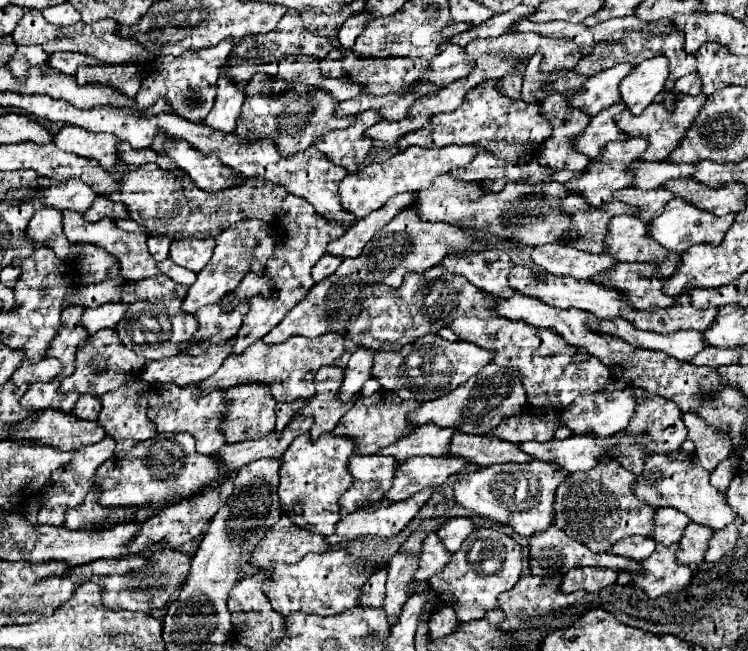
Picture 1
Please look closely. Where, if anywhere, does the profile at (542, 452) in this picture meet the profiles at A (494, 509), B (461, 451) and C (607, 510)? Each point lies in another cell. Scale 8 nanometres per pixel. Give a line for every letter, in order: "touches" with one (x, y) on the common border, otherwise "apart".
A: touches (551, 463)
B: touches (525, 452)
C: touches (588, 469)

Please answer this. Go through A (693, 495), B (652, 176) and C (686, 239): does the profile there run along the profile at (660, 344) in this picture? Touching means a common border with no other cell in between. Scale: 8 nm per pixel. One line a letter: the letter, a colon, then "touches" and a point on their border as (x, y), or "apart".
A: apart
B: apart
C: apart

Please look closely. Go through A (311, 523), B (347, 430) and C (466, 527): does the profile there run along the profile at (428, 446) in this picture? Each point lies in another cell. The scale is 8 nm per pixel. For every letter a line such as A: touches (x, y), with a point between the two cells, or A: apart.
A: apart
B: touches (394, 441)
C: apart

